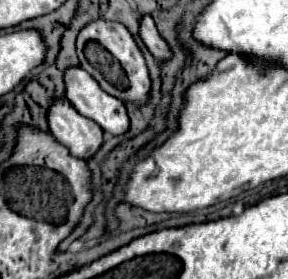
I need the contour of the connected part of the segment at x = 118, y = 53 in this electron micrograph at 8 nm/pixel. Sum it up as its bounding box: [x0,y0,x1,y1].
[78,20,152,104]

